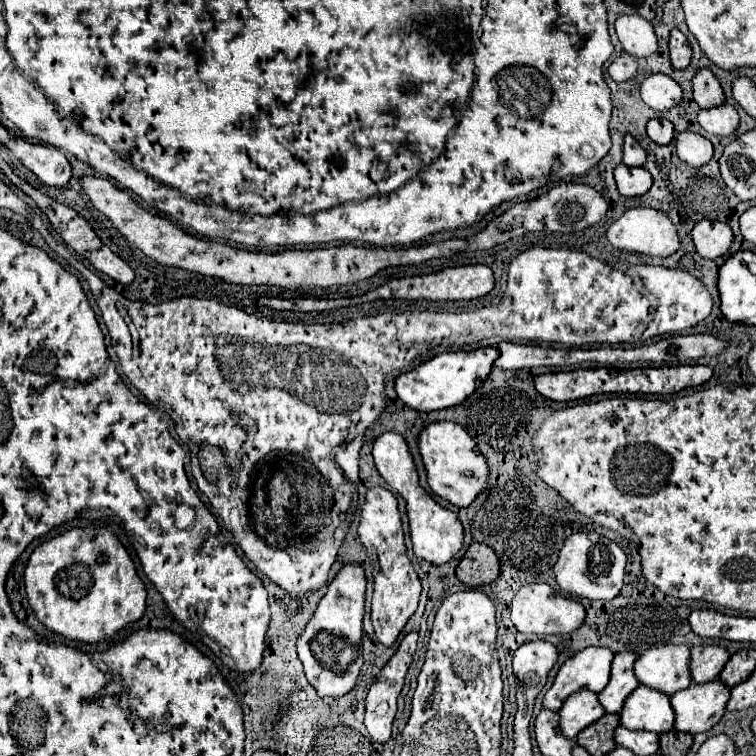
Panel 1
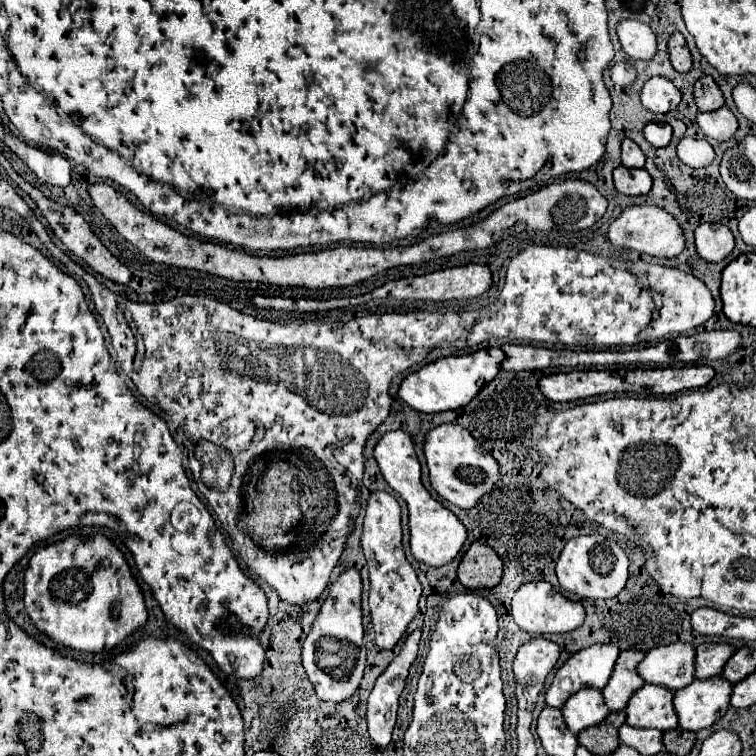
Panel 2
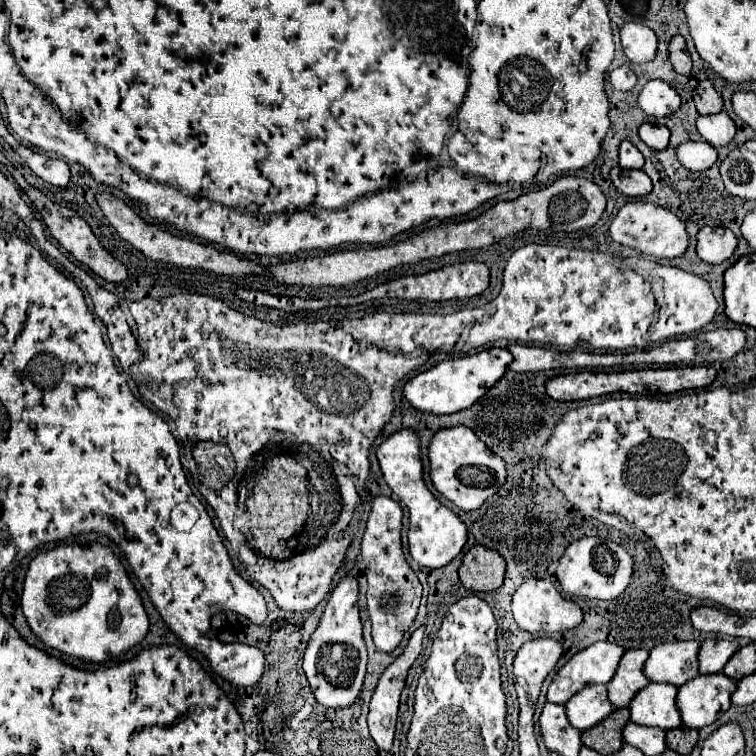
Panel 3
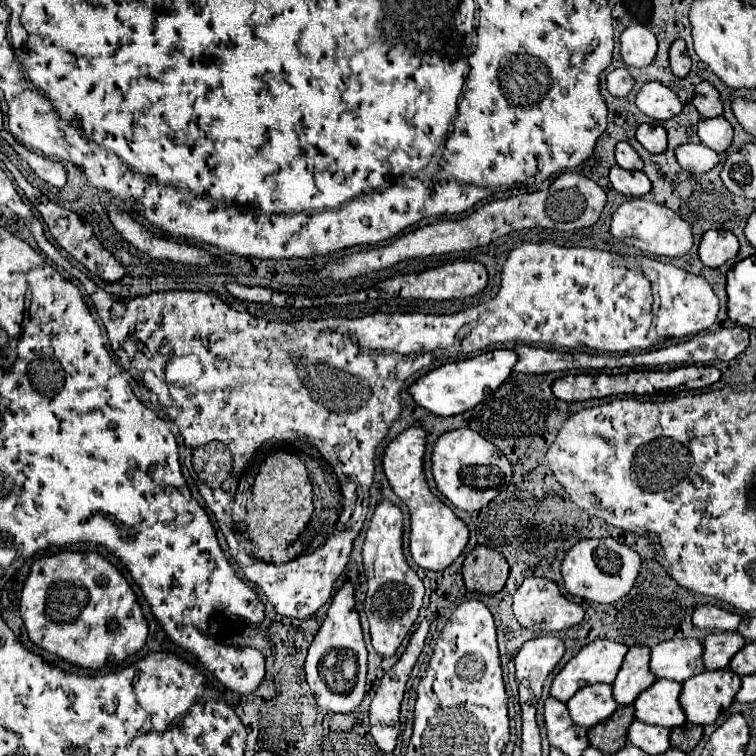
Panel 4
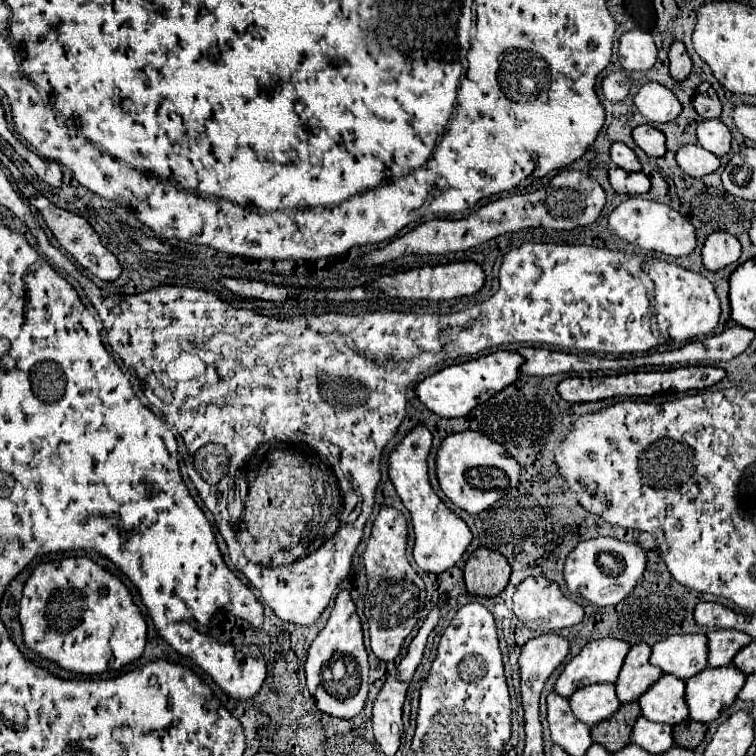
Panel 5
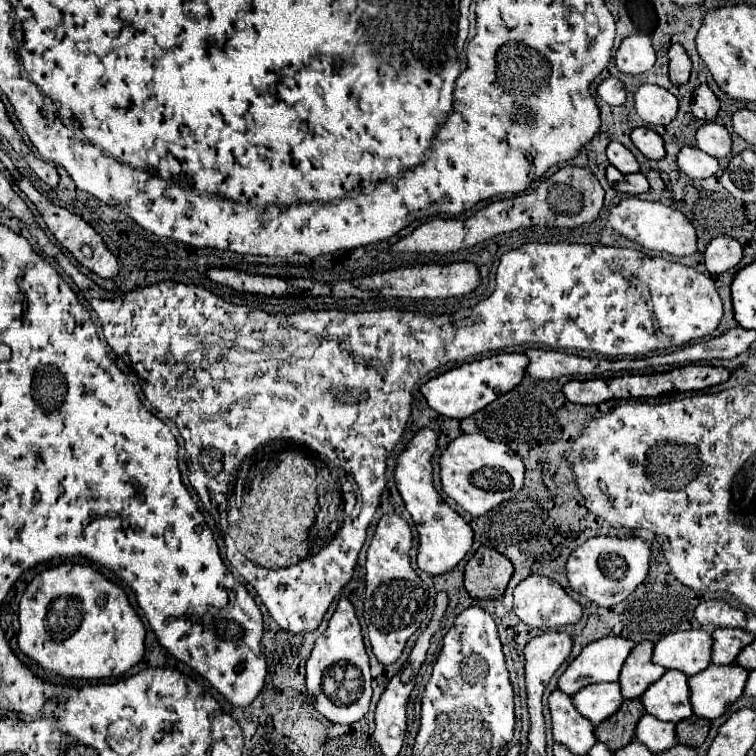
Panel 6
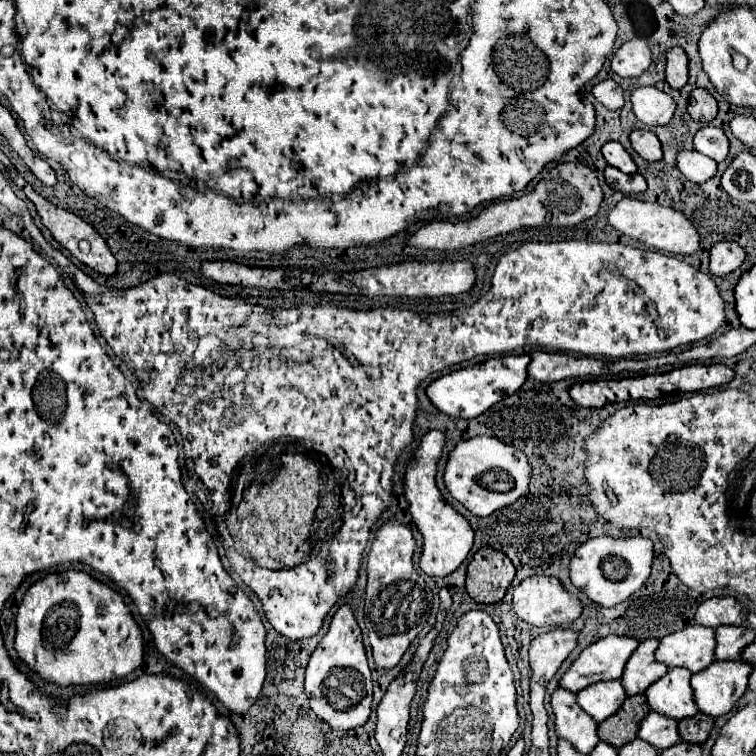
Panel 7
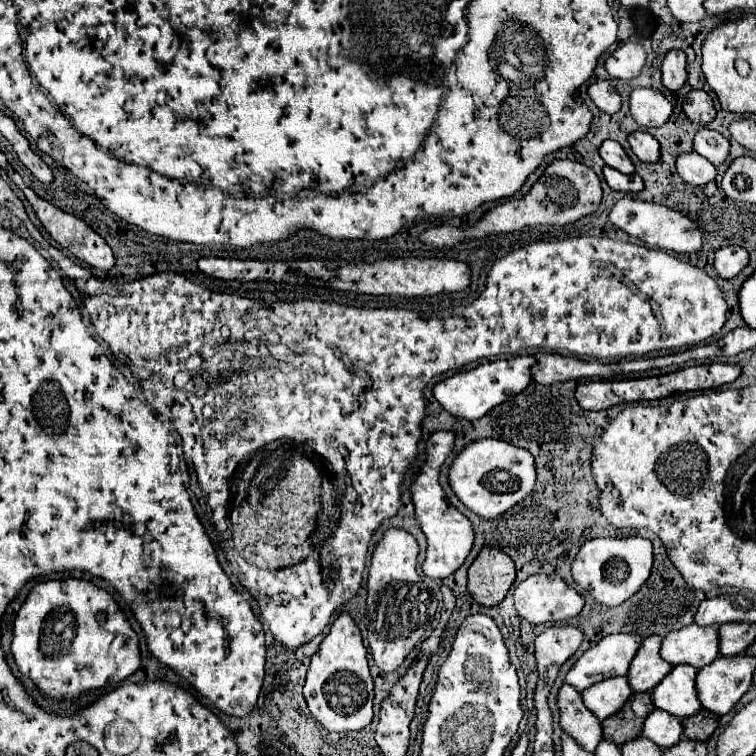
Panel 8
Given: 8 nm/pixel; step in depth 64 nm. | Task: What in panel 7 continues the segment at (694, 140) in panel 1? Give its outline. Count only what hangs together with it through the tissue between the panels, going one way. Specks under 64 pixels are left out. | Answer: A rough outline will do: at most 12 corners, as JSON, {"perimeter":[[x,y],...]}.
{"perimeter":[[696,150],[678,154],[678,170],[696,184],[716,174],[716,162]]}

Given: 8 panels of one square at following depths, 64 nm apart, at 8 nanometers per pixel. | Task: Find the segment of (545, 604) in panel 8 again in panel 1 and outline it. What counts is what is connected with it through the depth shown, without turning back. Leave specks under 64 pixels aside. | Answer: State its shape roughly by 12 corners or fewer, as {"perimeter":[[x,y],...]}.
{"perimeter":[[526,584],[512,600],[516,630],[570,634],[584,624],[580,602],[548,584]]}

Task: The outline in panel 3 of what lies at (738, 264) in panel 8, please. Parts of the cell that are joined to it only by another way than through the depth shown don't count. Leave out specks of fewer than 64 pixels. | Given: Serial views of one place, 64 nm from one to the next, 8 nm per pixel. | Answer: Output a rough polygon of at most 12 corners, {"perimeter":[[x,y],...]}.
{"perimeter":[[704,226],[696,254],[720,264],[734,254],[738,240],[728,228]]}

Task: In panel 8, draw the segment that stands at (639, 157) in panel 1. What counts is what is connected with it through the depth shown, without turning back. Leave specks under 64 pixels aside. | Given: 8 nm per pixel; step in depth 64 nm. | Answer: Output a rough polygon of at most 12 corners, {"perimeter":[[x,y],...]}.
{"perimeter":[[606,140],[600,156],[606,166],[634,174],[634,164],[618,142]]}

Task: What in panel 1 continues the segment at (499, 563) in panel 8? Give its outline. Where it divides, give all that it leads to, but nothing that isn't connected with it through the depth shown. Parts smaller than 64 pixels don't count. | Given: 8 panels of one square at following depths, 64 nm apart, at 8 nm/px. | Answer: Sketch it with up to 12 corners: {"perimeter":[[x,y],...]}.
{"perimeter":[[472,542],[456,568],[466,586],[498,578],[490,546]]}

